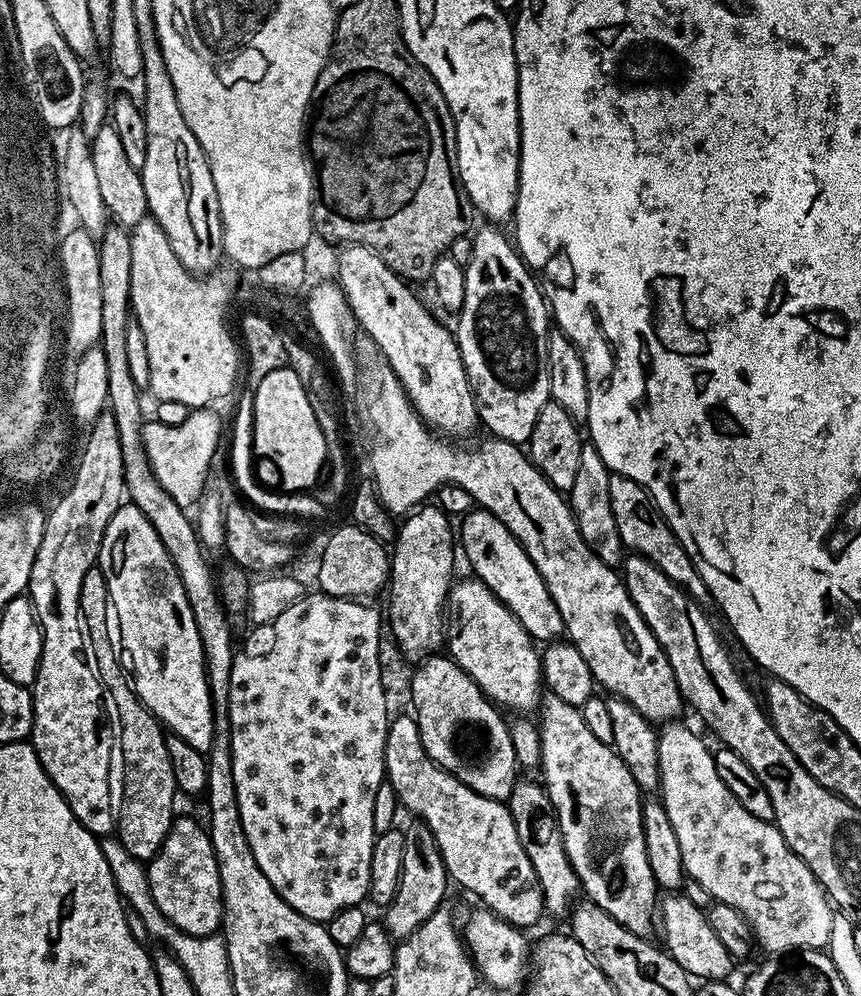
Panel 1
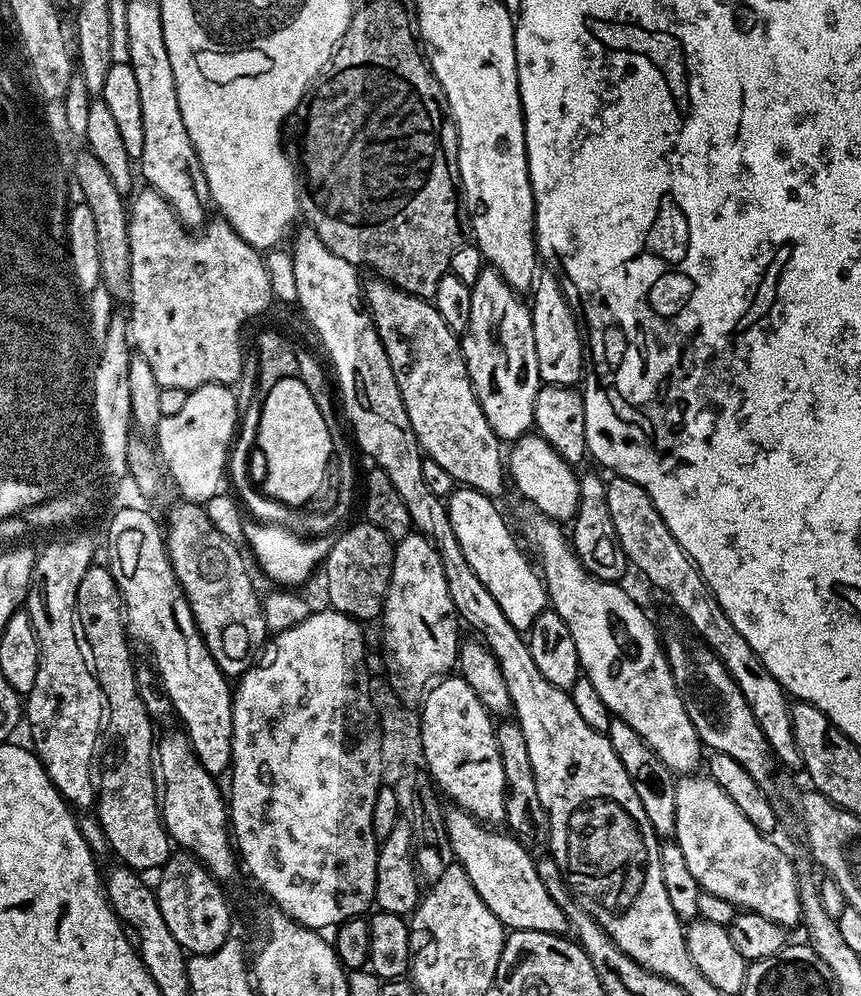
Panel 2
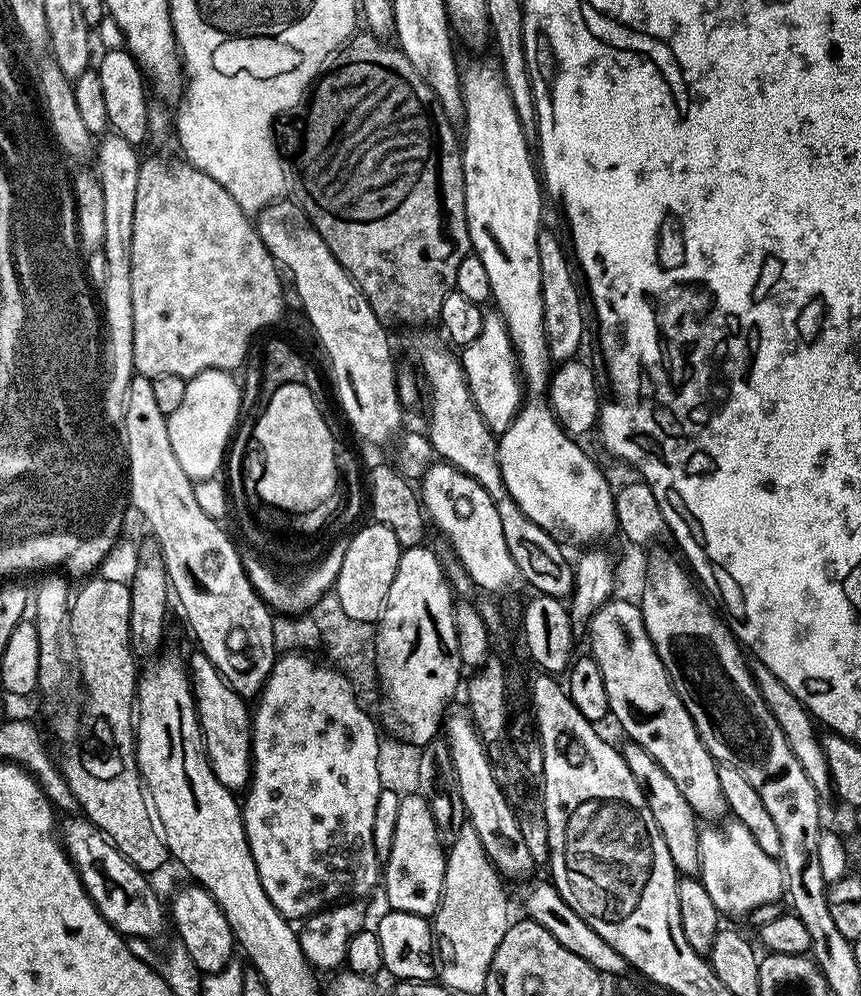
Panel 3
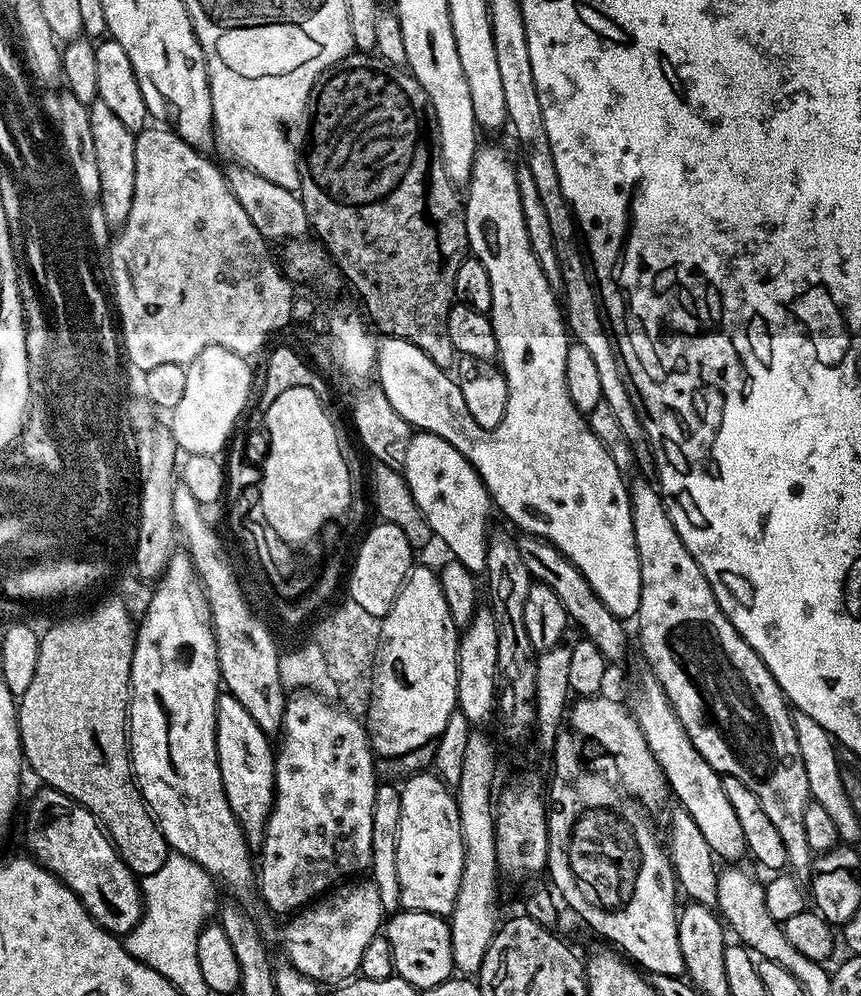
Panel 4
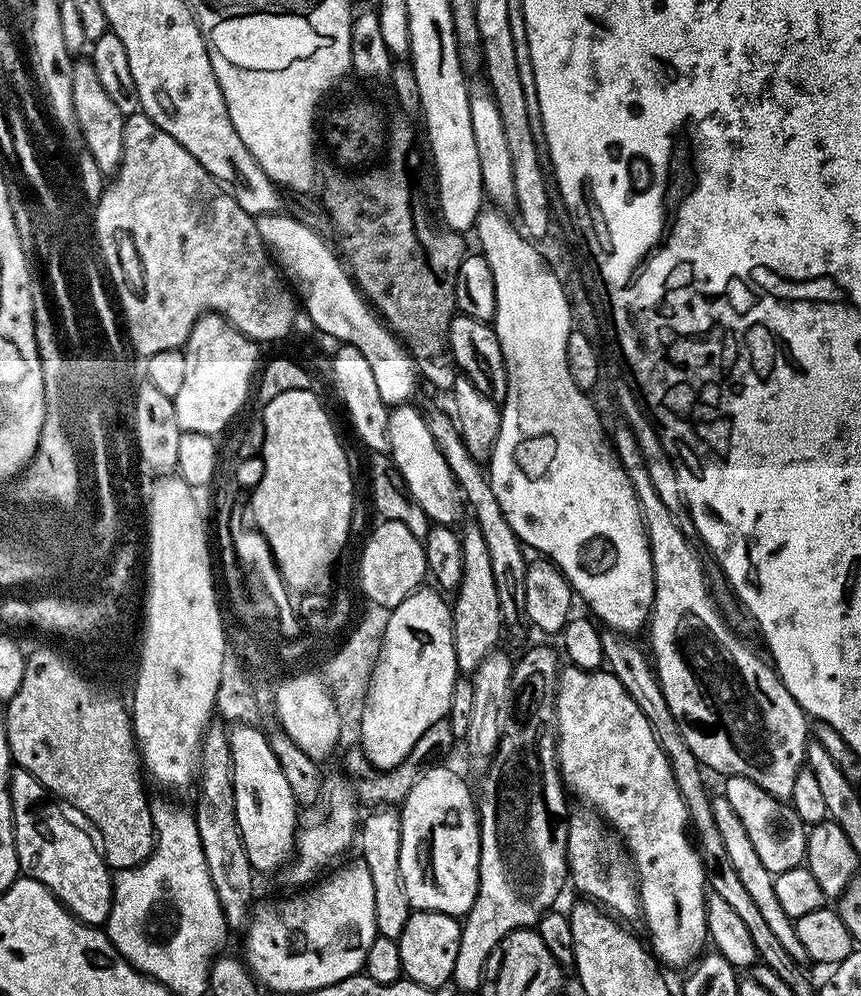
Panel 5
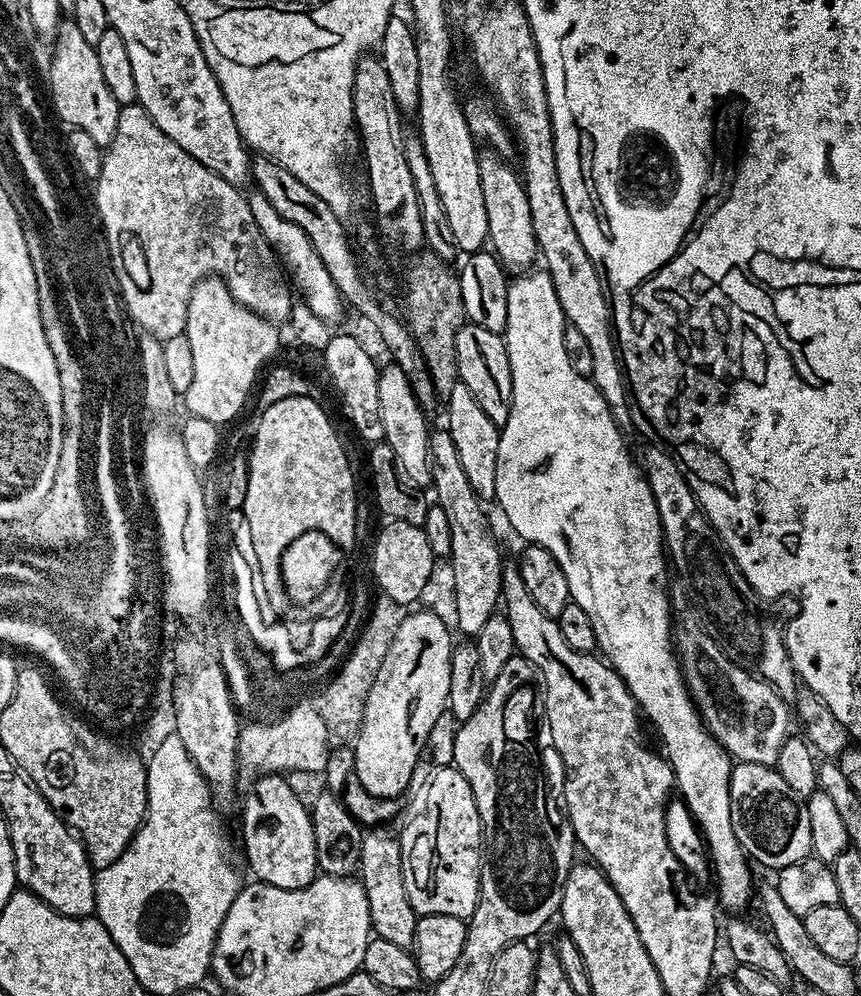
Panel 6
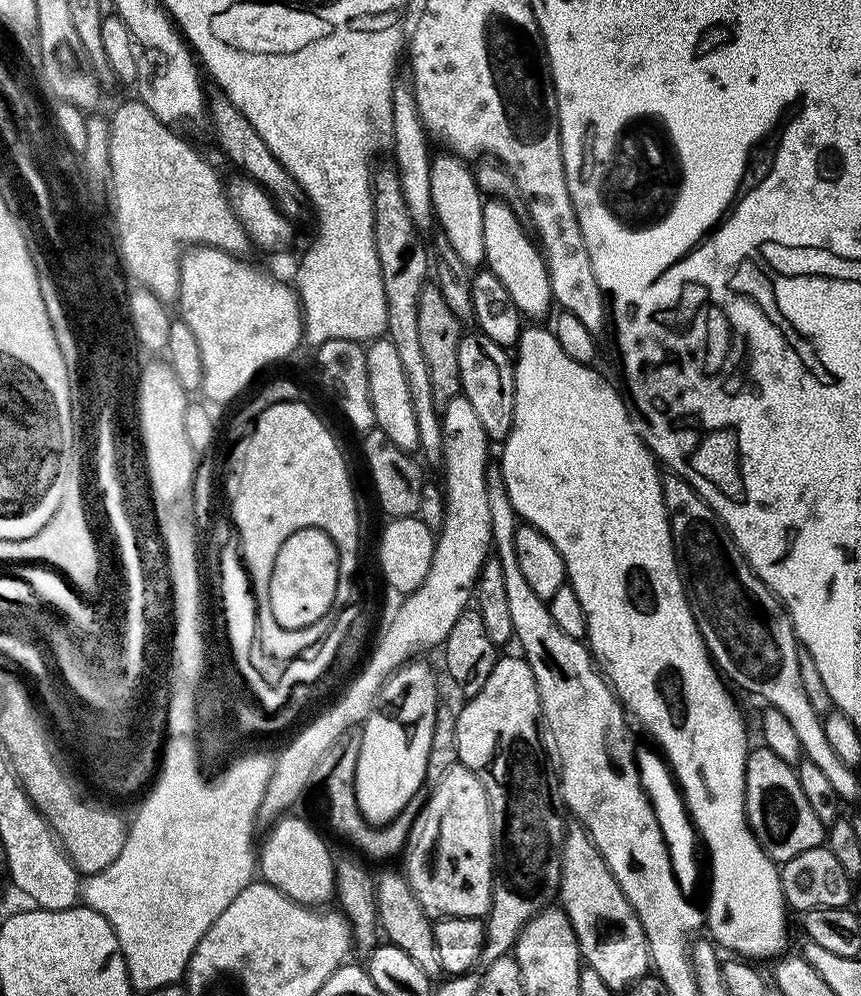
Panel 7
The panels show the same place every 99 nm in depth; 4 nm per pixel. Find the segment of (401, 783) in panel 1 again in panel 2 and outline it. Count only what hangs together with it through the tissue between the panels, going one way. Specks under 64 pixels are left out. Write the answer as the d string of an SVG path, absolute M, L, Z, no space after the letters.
M452 806L445 811L444 821L450 834L450 846L455 863L466 870L474 890L482 894L482 902L504 924L505 929L521 932L538 930L555 936L563 936L569 931L568 919L563 910L550 898L542 878L538 878L536 860L529 849L521 844L515 836L504 830L497 830L475 820L469 812Z

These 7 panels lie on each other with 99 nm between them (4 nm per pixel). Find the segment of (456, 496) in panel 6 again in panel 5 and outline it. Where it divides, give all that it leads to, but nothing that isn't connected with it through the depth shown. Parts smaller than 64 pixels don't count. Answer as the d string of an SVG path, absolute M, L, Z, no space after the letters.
M468 522L460 532L462 546L462 582L454 590L456 601L451 601L452 641L456 666L461 673L471 674L486 658L486 654L497 651L504 619L500 613L498 589L494 586L494 573L490 567L490 552L486 550L486 538L475 522Z

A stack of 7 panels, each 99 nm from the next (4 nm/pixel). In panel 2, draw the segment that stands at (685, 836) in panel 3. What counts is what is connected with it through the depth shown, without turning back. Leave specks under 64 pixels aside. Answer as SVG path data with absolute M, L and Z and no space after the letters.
M615 718L610 722L607 733L610 746L614 746L614 754L618 754L618 762L626 770L630 782L634 786L634 794L642 802L642 810L646 810L646 818L650 818L650 826L654 826L656 835L661 838L672 838L676 835L676 781L677 777L668 769L666 762L650 750L650 746L625 720Z

